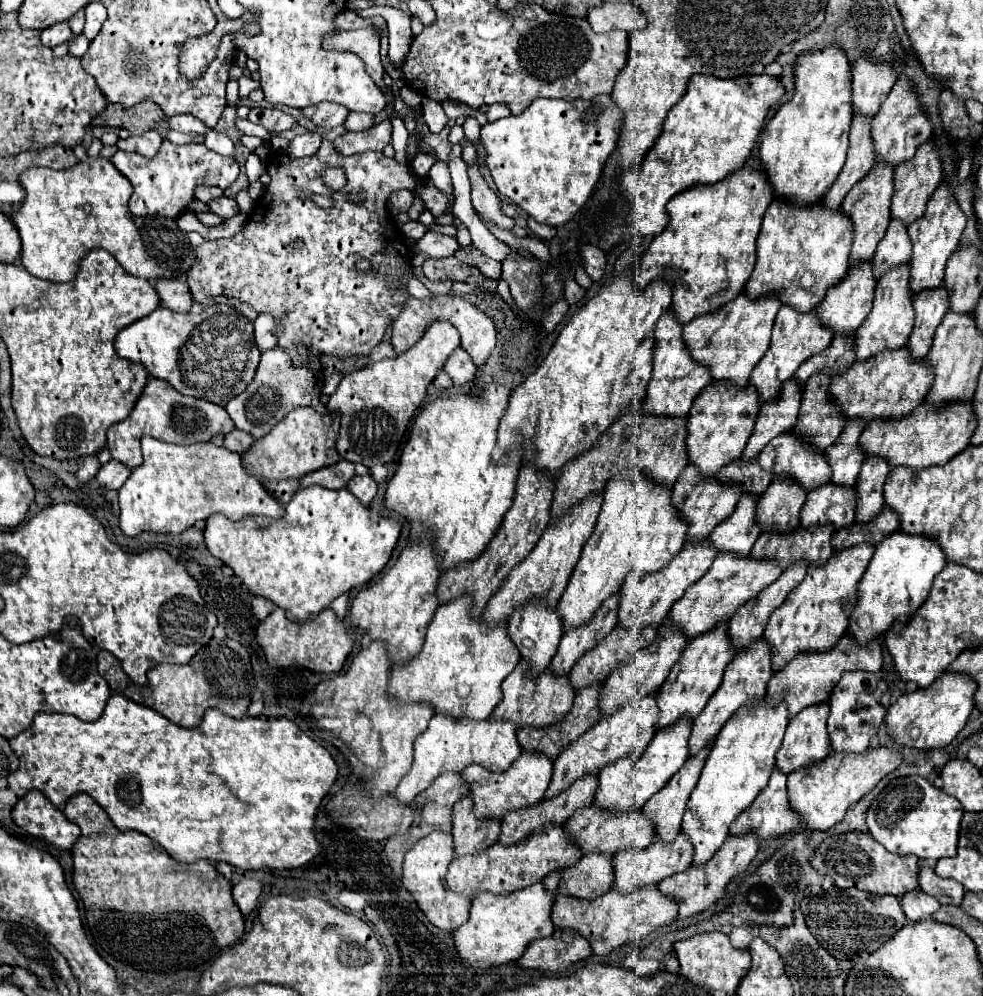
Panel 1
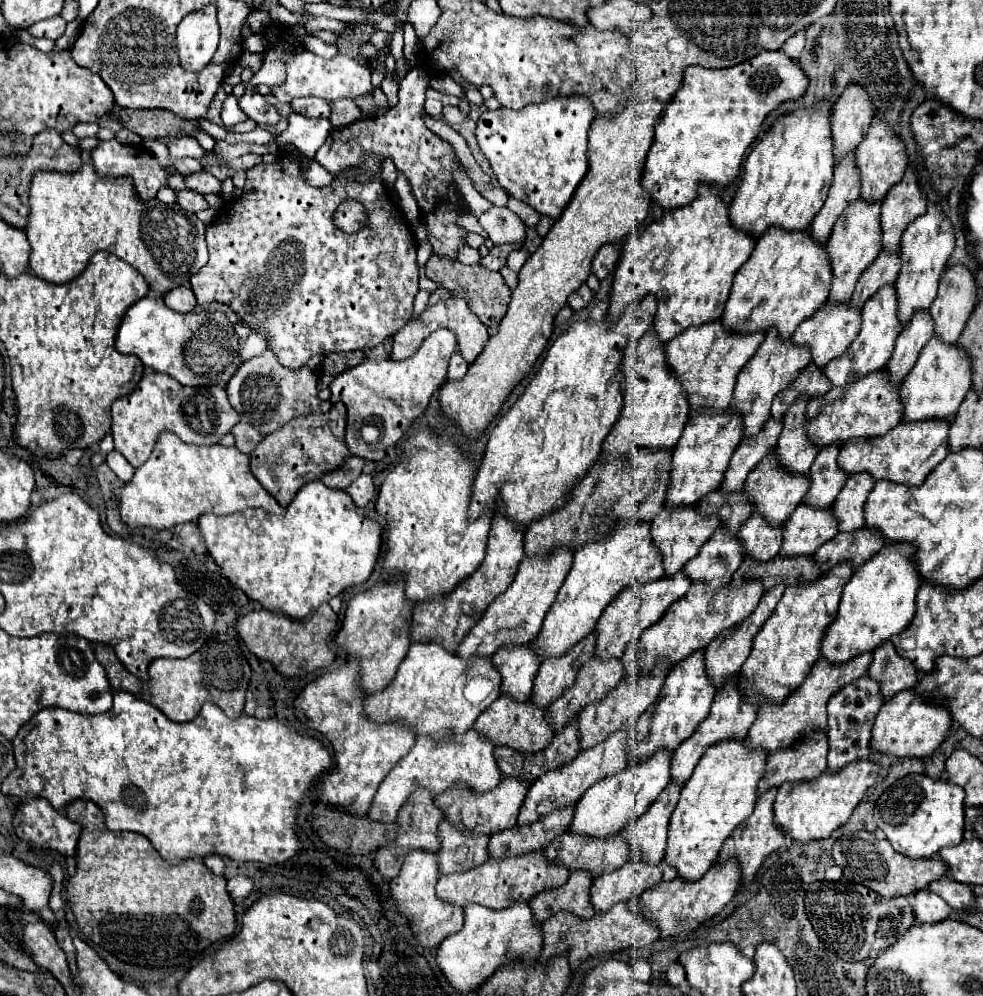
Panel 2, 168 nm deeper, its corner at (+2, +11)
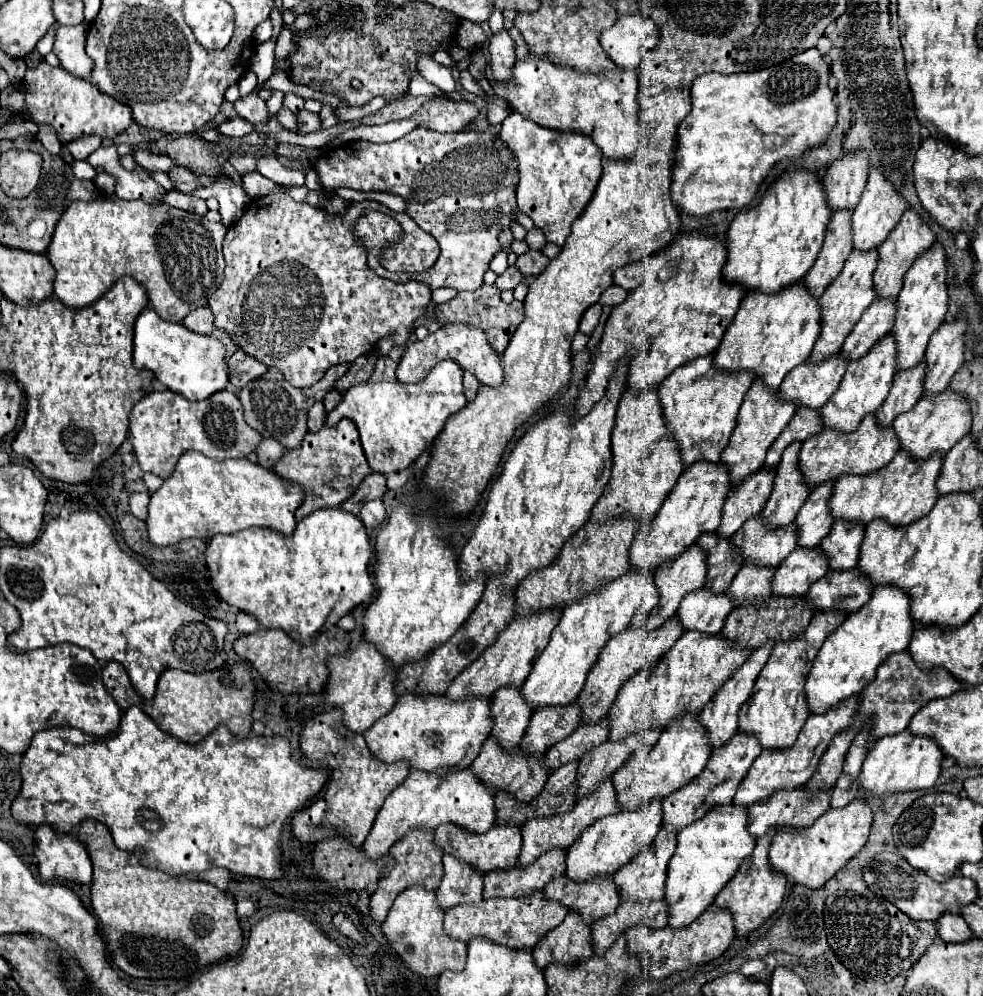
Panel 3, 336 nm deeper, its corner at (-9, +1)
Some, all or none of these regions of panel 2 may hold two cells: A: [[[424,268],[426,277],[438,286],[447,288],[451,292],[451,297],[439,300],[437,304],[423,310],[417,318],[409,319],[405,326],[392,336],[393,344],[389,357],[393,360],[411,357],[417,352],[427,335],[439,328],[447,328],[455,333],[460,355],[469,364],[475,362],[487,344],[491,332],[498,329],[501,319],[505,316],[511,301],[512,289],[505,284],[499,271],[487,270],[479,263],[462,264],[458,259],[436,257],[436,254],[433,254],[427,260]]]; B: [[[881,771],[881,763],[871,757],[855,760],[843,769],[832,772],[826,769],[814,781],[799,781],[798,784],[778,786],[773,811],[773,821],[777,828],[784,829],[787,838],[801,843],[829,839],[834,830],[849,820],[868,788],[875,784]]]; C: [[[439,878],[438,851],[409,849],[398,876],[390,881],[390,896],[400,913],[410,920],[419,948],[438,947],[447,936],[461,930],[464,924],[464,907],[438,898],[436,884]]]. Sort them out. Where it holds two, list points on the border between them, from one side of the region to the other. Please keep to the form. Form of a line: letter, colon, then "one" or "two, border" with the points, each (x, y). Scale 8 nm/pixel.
A: two, border (451, 295), (463, 297), (470, 309), (491, 331)
B: one
C: one

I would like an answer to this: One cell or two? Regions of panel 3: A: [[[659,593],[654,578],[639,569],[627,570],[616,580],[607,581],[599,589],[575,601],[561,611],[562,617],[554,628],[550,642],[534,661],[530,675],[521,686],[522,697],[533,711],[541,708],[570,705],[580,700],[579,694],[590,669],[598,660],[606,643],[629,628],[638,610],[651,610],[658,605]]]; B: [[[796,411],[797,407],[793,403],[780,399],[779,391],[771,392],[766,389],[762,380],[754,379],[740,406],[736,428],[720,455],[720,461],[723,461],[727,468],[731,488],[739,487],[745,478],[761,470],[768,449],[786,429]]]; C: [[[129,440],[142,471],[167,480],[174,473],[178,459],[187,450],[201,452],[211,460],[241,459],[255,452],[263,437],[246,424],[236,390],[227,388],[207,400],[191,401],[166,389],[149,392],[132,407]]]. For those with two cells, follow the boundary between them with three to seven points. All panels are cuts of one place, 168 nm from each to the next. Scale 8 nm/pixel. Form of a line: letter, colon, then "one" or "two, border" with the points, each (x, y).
A: one
B: one
C: one

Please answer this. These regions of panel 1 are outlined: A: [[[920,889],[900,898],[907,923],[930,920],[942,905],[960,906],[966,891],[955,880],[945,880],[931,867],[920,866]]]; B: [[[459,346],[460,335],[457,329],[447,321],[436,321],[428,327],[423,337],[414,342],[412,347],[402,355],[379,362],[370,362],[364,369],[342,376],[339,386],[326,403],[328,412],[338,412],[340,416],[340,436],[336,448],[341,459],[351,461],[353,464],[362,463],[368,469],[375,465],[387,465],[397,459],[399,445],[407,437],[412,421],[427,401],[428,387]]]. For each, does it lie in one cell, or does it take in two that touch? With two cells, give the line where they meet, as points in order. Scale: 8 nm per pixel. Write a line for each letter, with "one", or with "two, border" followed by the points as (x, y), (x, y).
A: two, border (920, 890), (932, 896), (941, 905)
B: one

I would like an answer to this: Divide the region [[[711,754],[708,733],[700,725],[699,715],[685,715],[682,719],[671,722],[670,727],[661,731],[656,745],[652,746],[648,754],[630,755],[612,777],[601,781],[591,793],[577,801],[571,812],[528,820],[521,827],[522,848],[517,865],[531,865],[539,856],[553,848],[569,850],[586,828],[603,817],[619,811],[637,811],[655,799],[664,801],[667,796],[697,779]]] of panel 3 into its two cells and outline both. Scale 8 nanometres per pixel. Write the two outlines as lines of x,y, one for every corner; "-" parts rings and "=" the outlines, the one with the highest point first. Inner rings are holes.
685,715
671,722
670,727
661,731
656,745
648,754
632,754
623,766
616,770
611,779
616,789
619,811
632,812
691,784
702,773
712,754
708,733
700,725
699,715
=
607,778
605,781
601,781
582,800
577,801
571,812
559,816
535,817
533,820
528,820
521,827
522,848
520,855
518,855
517,865
531,865
539,856
553,848
569,850
570,846
578,841
579,836
582,836
584,830
594,824
595,821
618,812
619,804
613,779

